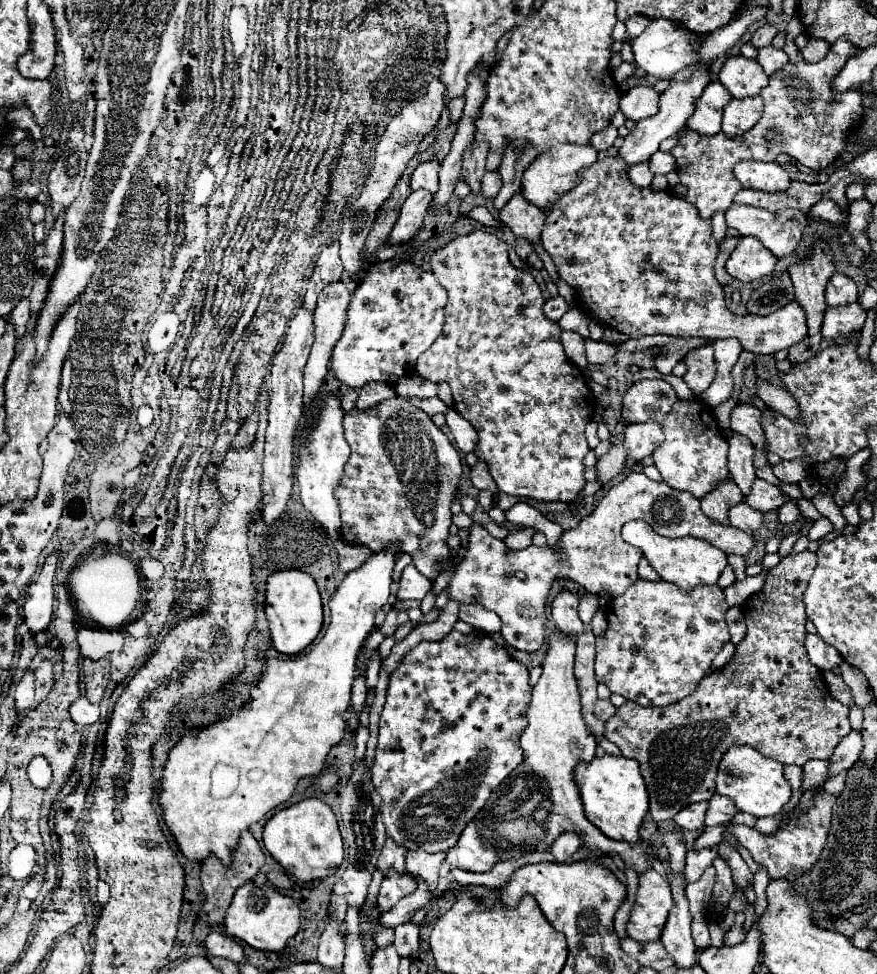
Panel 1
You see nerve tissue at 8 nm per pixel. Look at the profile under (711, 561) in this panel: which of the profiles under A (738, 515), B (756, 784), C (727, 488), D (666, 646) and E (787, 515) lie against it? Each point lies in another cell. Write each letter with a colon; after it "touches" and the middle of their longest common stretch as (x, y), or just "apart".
A: apart
B: apart
C: apart
D: touches (682, 590)
E: apart

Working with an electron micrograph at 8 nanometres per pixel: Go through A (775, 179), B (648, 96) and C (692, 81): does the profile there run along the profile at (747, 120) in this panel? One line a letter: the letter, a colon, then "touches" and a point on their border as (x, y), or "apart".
A: apart
B: apart
C: apart

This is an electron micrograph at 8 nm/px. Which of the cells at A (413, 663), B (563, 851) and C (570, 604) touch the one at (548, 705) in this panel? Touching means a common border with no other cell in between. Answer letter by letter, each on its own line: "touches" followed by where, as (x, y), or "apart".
A: touches (506, 776)
B: touches (568, 832)
C: touches (564, 634)

